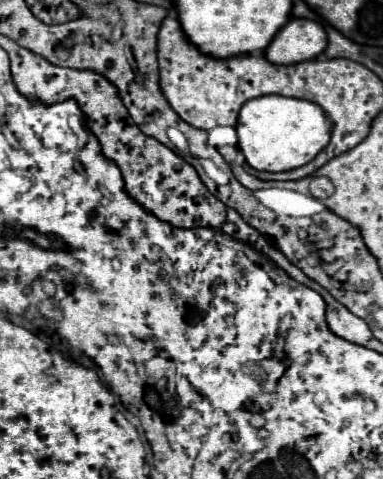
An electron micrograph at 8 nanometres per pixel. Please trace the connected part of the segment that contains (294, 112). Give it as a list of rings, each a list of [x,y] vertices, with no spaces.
[[[263,95],[247,101],[237,121],[239,149],[247,163],[257,171],[291,171],[307,165],[321,153],[331,141],[331,121],[327,113],[313,101]]]

